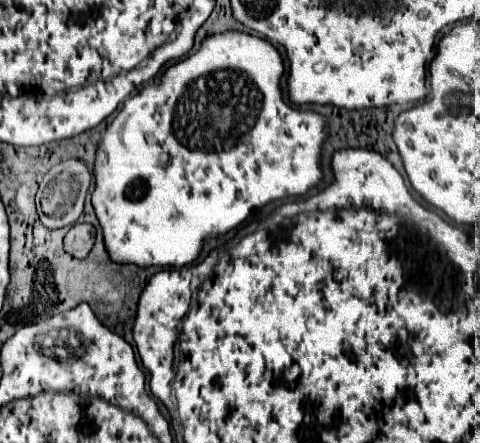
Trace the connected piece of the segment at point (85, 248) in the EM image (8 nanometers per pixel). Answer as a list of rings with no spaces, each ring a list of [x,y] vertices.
[[[72,225],[70,231],[64,237],[64,251],[76,259],[84,259],[90,249],[94,245],[94,235],[92,235],[92,227],[90,225]]]

